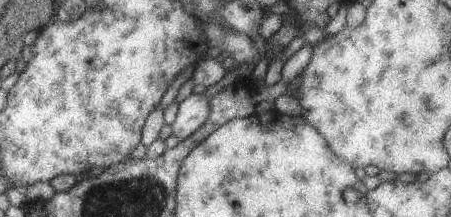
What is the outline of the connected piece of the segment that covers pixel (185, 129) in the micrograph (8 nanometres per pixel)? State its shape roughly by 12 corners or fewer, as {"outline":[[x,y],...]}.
{"outline":[[191,93],[179,103],[172,134],[181,141],[208,119],[211,97]]}

